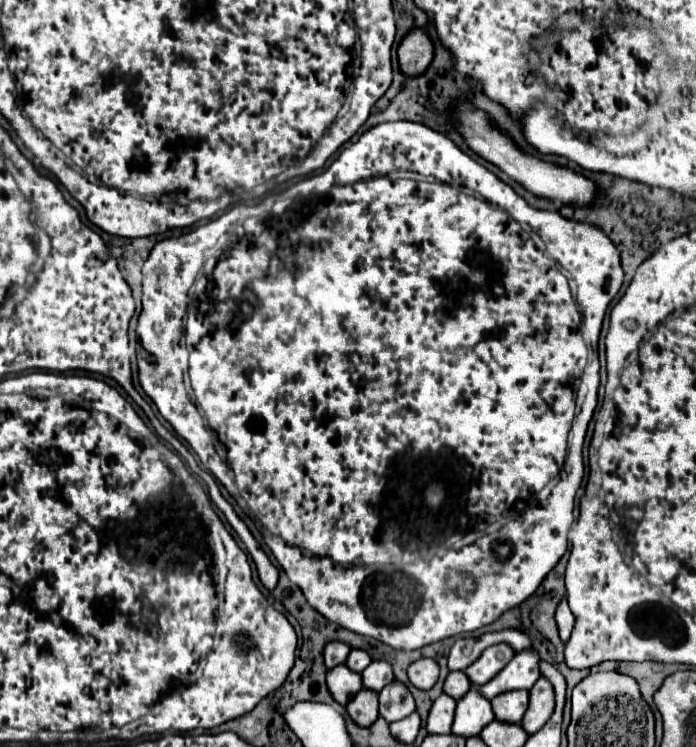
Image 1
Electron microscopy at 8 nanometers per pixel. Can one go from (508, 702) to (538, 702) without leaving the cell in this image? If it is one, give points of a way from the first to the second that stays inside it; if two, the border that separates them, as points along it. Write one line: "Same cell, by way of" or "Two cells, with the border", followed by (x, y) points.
Two cells, with the border (520, 724), (520, 722), (523, 720), (525, 711), (529, 706), (529, 691)

